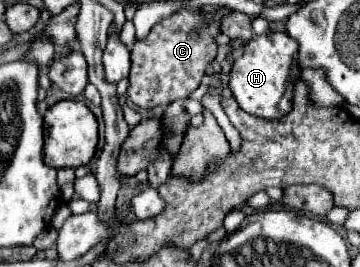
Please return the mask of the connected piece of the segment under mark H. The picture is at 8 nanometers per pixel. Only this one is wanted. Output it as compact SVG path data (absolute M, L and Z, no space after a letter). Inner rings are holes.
M267 32L263 36L251 38L241 54L235 58L229 86L239 102L239 106L253 116L265 118L265 120L279 120L293 108L293 86L299 78L299 66L297 66L297 42L287 36L285 32Z

